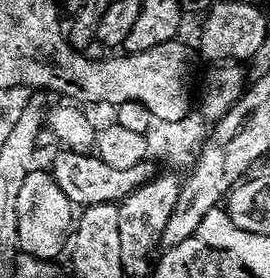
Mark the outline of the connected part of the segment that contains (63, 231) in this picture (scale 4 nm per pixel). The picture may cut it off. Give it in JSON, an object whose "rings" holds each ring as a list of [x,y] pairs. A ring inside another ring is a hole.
{"rings":[[[34,171],[27,175],[27,183],[23,183],[23,191],[19,191],[19,249],[24,256],[37,257],[40,261],[56,262],[56,257],[66,252],[75,229],[75,206],[59,191],[52,172]]]}

